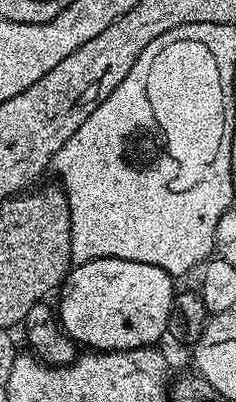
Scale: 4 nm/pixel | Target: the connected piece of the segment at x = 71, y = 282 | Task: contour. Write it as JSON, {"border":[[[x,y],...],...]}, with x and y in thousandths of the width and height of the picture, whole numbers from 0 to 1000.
{"border":[[[390,642],[377,652],[309,659],[250,714],[254,756],[246,789],[292,833],[343,863],[390,876],[432,871],[564,871],[606,861],[657,863],[661,851],[712,826],[720,766],[750,736],[750,714],[729,714],[733,684],[708,682],[653,657],[602,657],[585,647],[513,642]]]}

